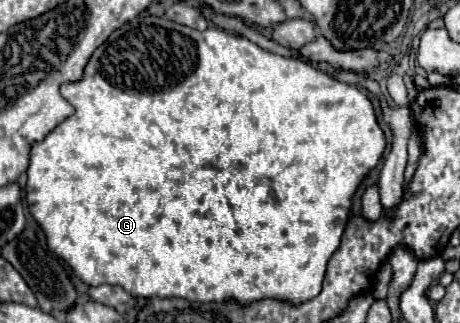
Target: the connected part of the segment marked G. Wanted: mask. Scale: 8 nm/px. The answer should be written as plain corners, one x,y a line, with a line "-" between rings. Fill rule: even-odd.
140,16
140,18
124,24
122,28
114,30
108,36
108,40
92,54
86,70
84,70
84,78
80,82
64,84
60,88
60,92
76,108
76,112
70,118
66,118
62,124
58,124
42,142
32,146
30,166
28,166
28,184
26,184
26,200
28,200
30,212
36,218
36,222
42,226
42,230
46,232
46,242
48,242
50,250
54,250
60,258
64,258
82,282
86,282
88,286
100,286
100,284
106,284
106,282
108,284
118,284
126,292
130,292
132,296
142,296
142,298
156,298
156,296
158,298
184,298
184,300
190,300
190,302
230,302
230,300
236,300
240,306
250,306
252,302
266,300
266,298
284,300
284,302
290,302
294,306
304,304
306,300
312,300
322,290
322,278
324,278
328,260
340,246
340,238
342,238
346,222
350,218
352,196
354,196
356,188
362,184
362,180
368,176
368,172
380,162
382,152
386,148
386,136
384,136
382,128
376,122
374,106
372,106
370,98
364,92
360,92
356,86
340,82
340,80
328,76
326,72
314,68
308,62
268,52
268,50
260,48
258,44
250,42
248,38
244,38
236,32
226,32
226,30
214,28
214,26
210,26
204,32
198,32
194,28
182,26
178,22
172,22
172,20
166,20
166,18
160,18
160,16

